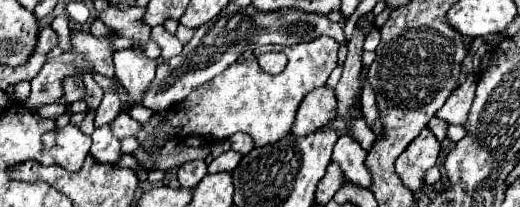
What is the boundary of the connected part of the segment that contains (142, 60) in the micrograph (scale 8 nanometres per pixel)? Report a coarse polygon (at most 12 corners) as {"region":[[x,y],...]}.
{"region":[[135,50],[113,54],[115,76],[127,90],[129,108],[155,78],[155,60]]}

